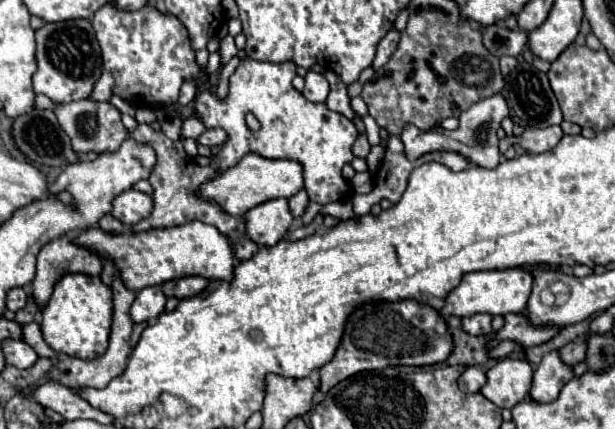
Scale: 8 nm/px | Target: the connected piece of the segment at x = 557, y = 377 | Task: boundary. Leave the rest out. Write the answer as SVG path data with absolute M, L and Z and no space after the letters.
M550 351L534 371L530 397L540 403L554 401L572 377L574 371L560 359L560 351Z

